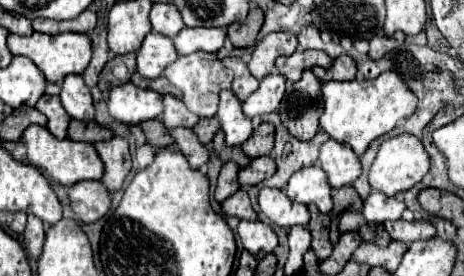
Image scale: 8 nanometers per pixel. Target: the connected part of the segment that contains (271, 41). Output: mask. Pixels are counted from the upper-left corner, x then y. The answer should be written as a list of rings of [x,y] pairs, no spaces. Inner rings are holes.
[[[276,32],[276,34],[268,34],[264,40],[256,42],[252,58],[248,62],[248,70],[256,80],[266,78],[272,68],[276,58],[280,56],[290,56],[296,52],[298,40],[294,34],[290,32]]]

